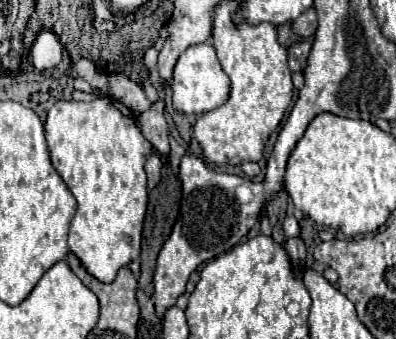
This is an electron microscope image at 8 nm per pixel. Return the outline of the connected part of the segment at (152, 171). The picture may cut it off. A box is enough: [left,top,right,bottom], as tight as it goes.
[145,154,161,190]

